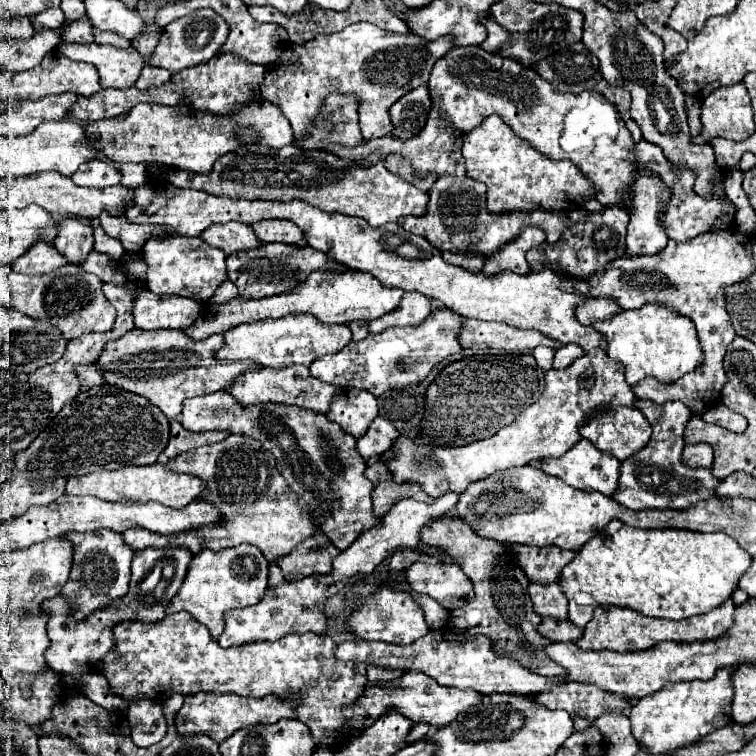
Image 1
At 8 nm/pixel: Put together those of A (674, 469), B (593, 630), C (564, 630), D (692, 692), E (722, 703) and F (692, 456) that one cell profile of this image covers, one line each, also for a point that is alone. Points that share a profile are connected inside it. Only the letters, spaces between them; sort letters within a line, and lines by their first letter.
A
B
C
D E
F

